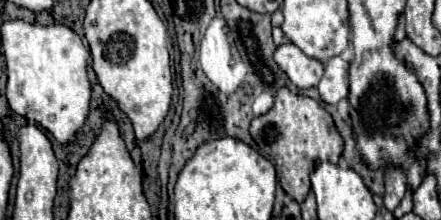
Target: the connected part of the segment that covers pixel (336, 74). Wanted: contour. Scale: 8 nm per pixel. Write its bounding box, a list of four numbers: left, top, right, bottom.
[318,57,348,105]

